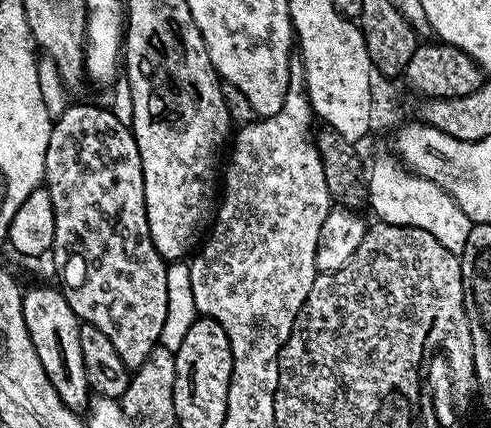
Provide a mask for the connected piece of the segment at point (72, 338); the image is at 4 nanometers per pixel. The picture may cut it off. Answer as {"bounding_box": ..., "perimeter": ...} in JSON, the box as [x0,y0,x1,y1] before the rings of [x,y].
{"bounding_box":[23,285,93,411],"perimeter":[[[35,285],[23,293],[25,327],[29,331],[29,339],[33,339],[33,351],[37,351],[37,359],[41,359],[45,375],[49,375],[49,383],[53,383],[53,391],[61,395],[61,403],[70,409],[83,411],[93,394],[85,375],[85,359],[81,359],[81,322],[73,307],[69,307],[66,292],[56,289]]]}

